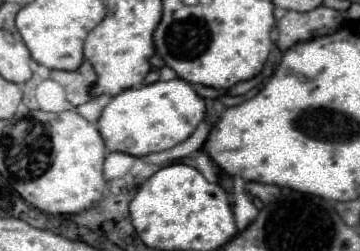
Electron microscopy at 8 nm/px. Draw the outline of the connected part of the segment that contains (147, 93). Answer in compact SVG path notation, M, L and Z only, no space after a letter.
M181 78L169 82L153 82L143 88L127 88L113 96L105 106L97 126L107 150L131 156L147 156L151 152L169 150L187 140L197 124L205 118L205 100Z

